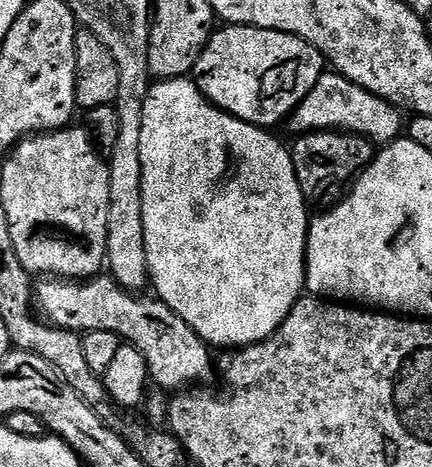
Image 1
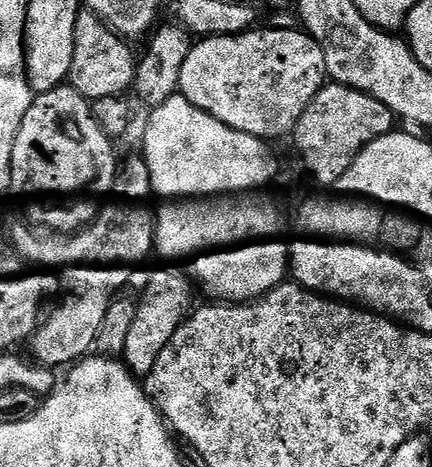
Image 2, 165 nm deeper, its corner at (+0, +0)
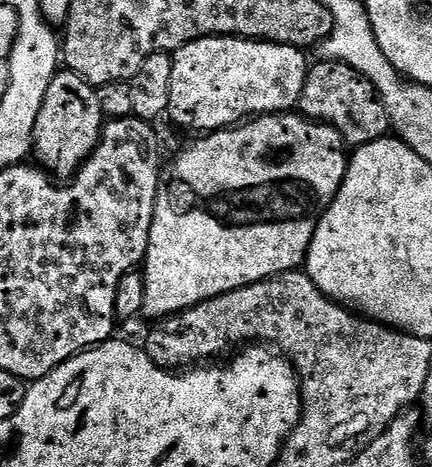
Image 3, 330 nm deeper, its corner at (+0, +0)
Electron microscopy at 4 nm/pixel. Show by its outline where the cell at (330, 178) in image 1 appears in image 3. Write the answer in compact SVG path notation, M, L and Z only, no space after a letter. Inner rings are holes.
M324 58L321 64L313 63L309 67L298 108L307 119L330 124L338 129L352 146L385 139L390 132L386 106L378 90L343 60Z

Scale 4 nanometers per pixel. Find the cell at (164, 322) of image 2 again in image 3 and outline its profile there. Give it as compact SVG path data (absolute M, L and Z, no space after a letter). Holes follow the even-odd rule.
M300 114L258 116L239 126L222 128L196 138L189 148L182 149L173 158L169 168L167 165L163 169L160 178L160 189L154 206L154 218L150 230L150 242L142 265L142 275L146 282L146 302L143 315L149 316L152 322L160 322L165 318L180 315L188 308L201 304L203 300L221 296L230 290L245 288L254 282L268 280L282 272L297 271L307 261L310 242L314 238L314 230L318 230L318 222L324 217L326 209L334 202L334 198L346 178L349 159L349 149L346 147L344 136L338 129L330 124L309 120Z

